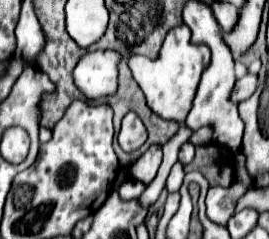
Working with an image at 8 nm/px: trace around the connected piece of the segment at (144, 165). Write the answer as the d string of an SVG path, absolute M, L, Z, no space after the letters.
M150 147L138 161L130 165L130 177L150 183L156 177L156 171L162 161L162 149L160 147Z

